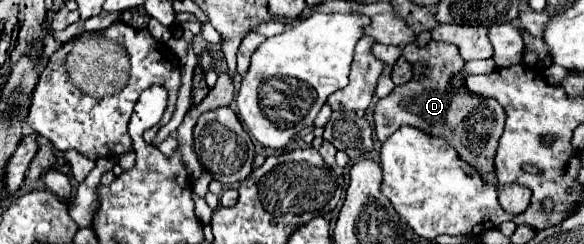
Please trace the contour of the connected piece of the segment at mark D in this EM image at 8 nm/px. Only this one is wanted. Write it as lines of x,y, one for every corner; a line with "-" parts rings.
433,40
425,48
407,44
403,48
403,56
407,58
409,64
423,62
425,78
411,80
405,86
395,86
387,98
381,98
377,102
375,134
379,142
385,142
401,126
413,126
437,138
445,138
447,144
457,150
461,160
465,160
467,164
479,170
481,178
487,184
497,184
493,162
495,162
499,138
503,134
503,124
505,124
503,108
495,100
483,100
483,98
471,96
467,88
455,90
449,86
449,78
457,74
465,64
465,60
459,56
459,50
453,44
433,42

